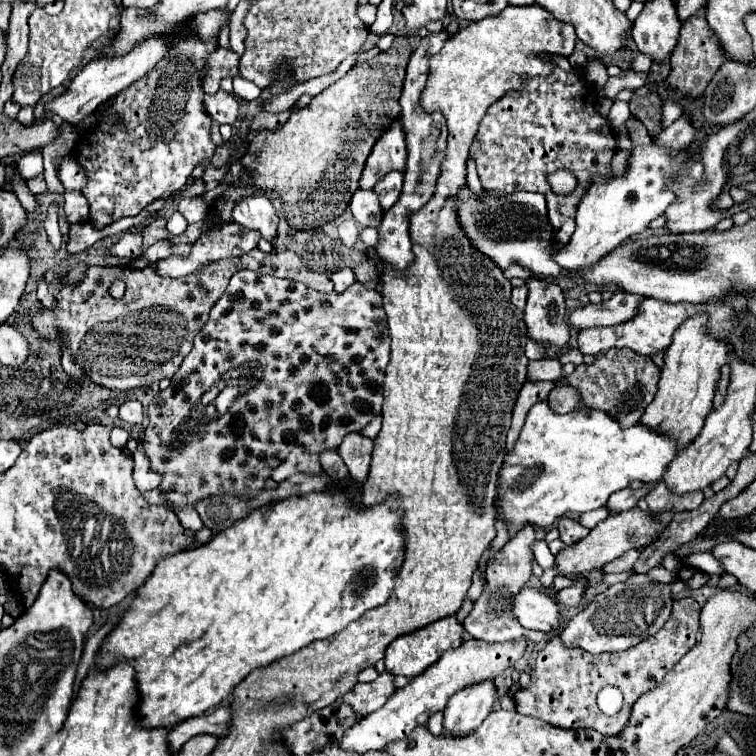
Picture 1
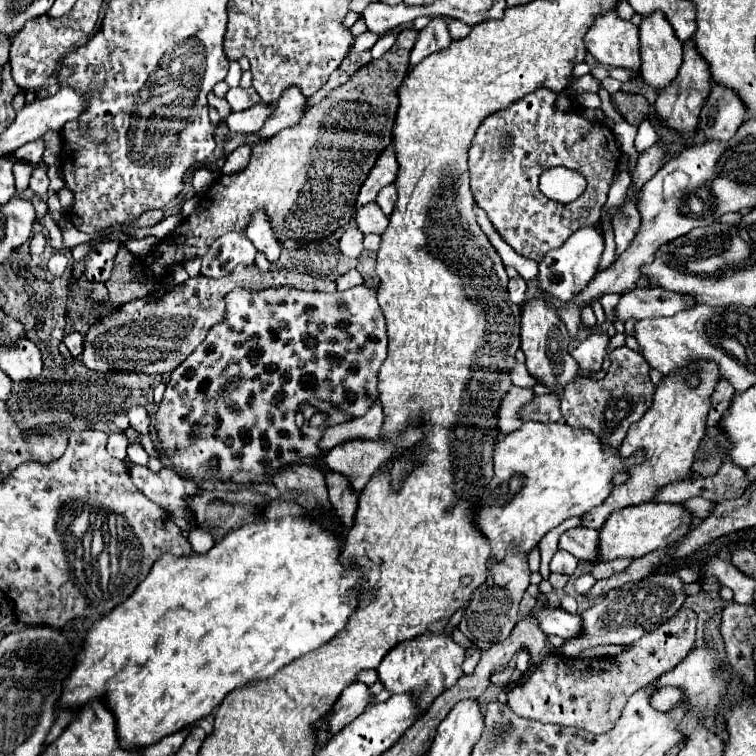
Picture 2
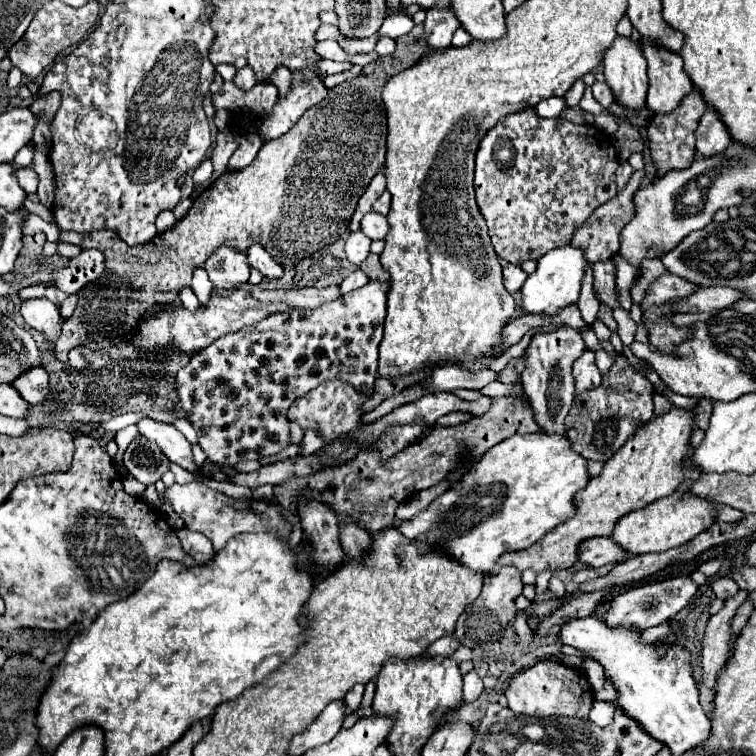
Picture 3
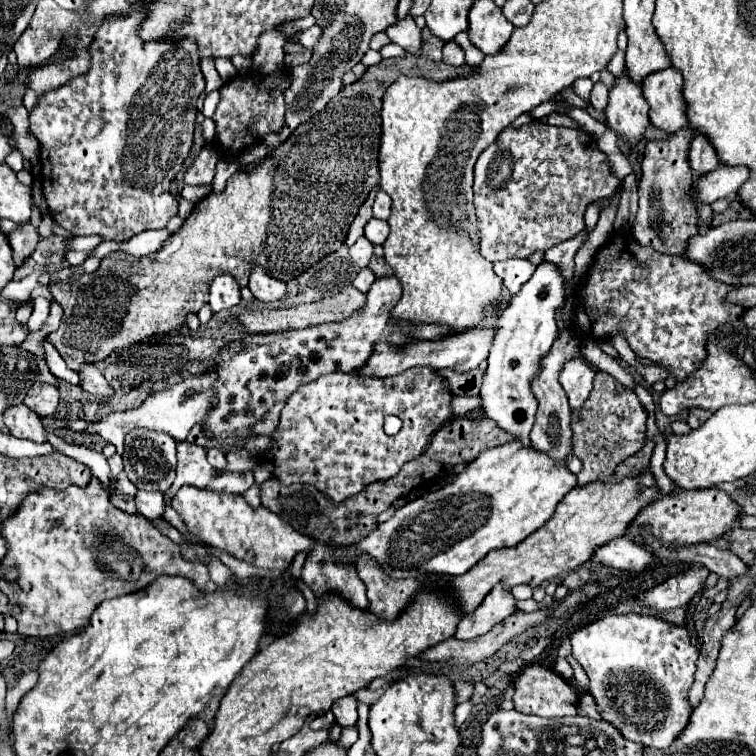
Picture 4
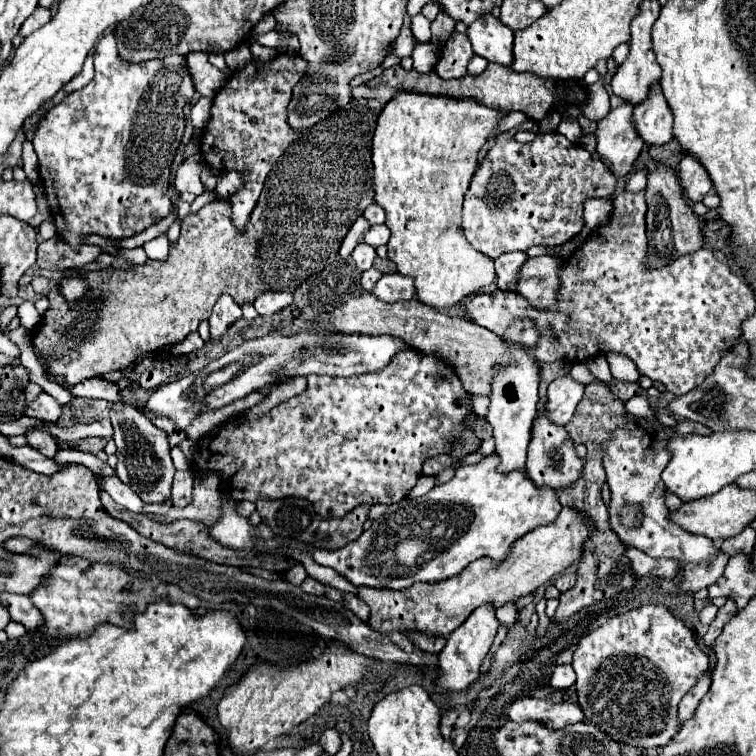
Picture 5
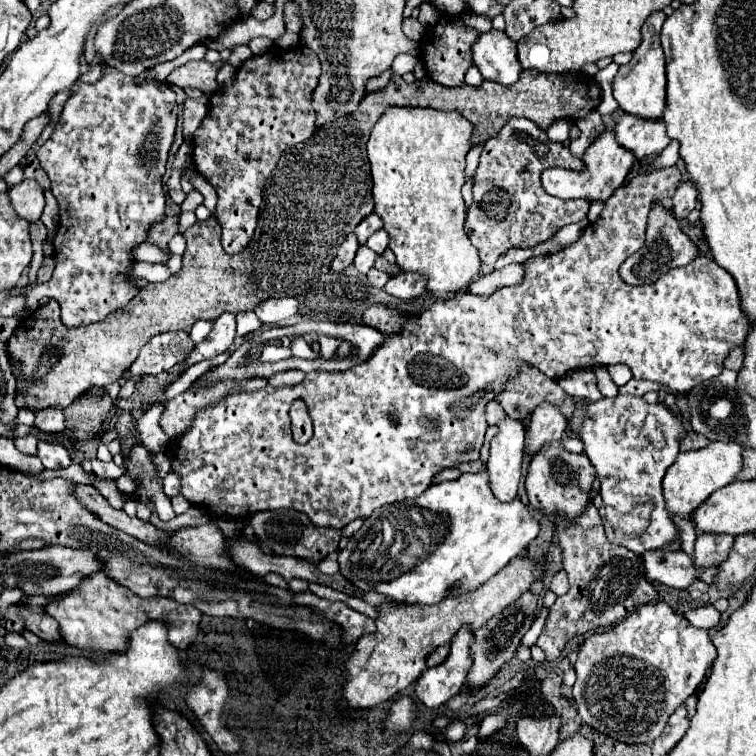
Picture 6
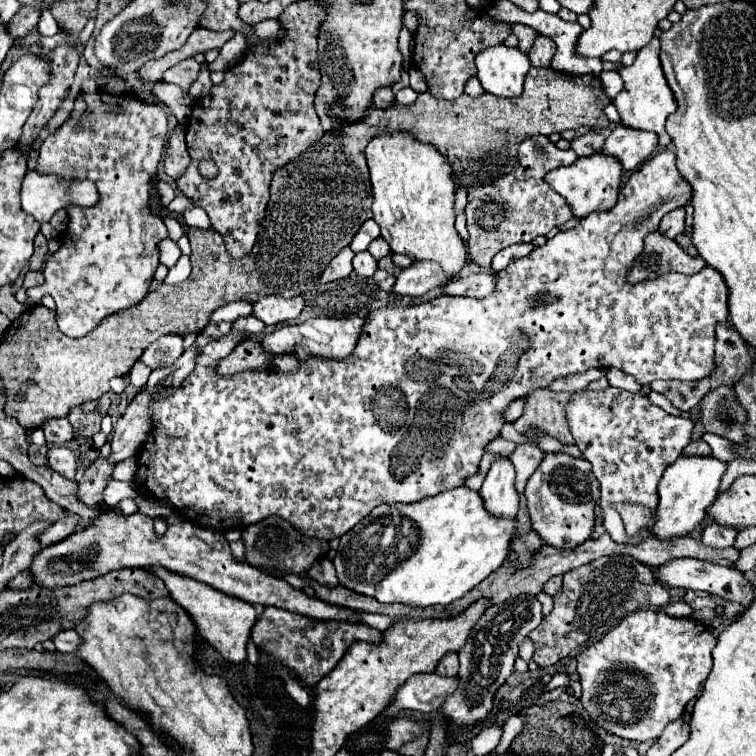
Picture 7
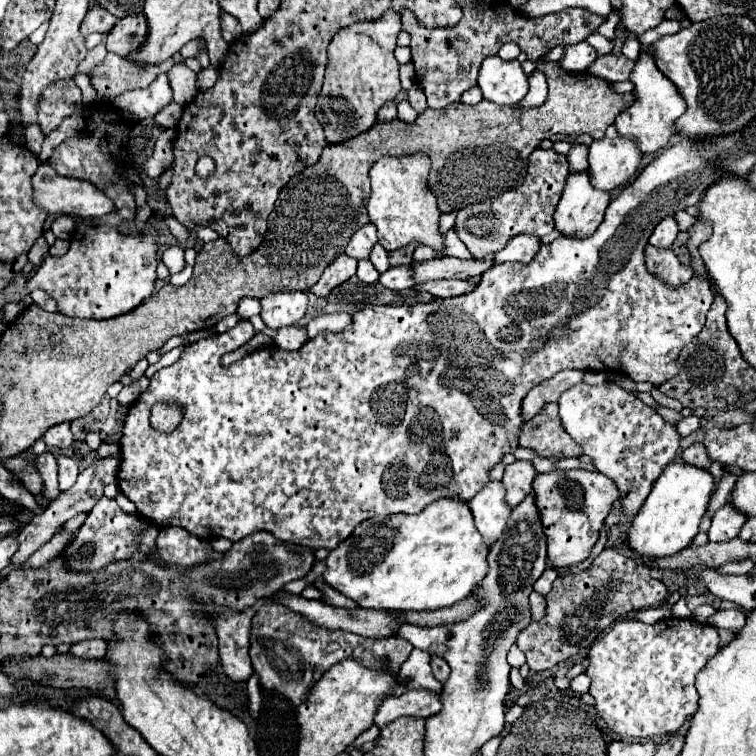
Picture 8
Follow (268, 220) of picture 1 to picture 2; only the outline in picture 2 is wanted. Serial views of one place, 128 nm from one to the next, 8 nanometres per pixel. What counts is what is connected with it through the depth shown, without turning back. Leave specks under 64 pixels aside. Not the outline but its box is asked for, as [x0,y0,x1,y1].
[246,210,280,264]

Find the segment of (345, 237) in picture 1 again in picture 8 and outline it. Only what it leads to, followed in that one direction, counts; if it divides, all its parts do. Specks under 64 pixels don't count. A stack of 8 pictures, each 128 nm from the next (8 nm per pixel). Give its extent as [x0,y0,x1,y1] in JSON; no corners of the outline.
[356,260,380,284]

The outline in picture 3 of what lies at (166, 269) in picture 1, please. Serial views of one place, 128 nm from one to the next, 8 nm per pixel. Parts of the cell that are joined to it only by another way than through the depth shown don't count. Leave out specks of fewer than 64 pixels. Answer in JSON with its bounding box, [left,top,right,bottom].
[206,246,250,292]

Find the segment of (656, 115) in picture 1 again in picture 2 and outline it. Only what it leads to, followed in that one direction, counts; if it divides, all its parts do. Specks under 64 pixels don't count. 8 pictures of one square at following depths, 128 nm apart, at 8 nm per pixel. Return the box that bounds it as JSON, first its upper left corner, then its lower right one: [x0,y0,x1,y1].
[612,92,650,126]

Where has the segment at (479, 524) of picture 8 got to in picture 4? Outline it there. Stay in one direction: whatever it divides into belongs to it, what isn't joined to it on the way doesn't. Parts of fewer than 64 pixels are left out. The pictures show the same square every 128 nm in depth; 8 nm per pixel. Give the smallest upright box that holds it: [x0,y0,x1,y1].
[480,264,564,448]

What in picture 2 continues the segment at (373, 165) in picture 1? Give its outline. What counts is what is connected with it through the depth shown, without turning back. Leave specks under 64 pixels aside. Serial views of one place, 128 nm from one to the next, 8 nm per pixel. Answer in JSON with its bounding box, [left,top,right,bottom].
[356,146,398,206]

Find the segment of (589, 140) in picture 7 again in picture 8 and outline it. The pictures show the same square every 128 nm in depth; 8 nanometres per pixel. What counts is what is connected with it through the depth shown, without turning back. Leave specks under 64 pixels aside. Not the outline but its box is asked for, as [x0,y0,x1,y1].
[566,144,588,172]

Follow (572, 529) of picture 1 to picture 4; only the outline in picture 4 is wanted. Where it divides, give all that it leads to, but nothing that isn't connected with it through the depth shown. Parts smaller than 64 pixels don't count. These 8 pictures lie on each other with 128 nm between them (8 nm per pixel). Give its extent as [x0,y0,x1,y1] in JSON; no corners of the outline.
[594,538,654,572]

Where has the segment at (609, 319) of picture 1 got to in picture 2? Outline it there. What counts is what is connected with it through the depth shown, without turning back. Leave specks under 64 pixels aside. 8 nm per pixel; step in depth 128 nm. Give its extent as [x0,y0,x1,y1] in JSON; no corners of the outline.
[616,288,696,320]

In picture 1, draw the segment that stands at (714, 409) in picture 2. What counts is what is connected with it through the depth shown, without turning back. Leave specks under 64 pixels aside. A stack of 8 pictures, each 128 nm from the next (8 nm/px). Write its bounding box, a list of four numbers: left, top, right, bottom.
[714,364,730,408]

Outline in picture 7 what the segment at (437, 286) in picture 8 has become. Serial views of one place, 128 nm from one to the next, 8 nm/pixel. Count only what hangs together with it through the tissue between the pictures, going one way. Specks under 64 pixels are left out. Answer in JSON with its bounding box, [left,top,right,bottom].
[442,274,494,298]

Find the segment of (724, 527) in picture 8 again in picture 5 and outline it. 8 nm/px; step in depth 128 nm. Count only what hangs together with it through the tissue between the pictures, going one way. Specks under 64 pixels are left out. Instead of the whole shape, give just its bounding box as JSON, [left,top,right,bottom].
[680,552,730,594]

